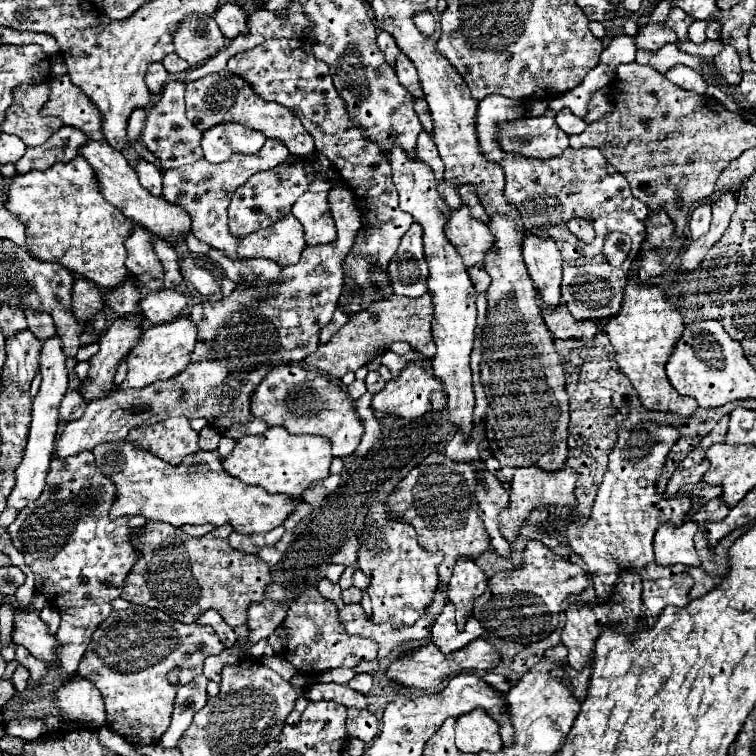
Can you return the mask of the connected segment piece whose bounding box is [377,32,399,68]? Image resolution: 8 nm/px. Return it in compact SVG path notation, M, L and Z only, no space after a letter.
M381 32L381 34L377 36L377 44L379 44L381 52L385 54L387 64L389 64L391 68L395 68L395 58L397 58L397 54L399 54L399 48L397 48L393 36L389 36L389 32Z

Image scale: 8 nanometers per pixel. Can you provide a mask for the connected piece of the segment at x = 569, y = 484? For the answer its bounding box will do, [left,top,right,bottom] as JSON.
[499,468,577,542]

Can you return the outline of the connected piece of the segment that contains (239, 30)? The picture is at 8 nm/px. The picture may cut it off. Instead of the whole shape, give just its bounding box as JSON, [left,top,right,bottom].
[213,4,249,40]

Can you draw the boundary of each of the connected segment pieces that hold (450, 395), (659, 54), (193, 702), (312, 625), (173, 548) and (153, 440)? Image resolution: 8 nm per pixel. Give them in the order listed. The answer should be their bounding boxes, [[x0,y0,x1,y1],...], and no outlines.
[[391,152,477,438],[635,44,703,74],[159,676,207,748],[283,590,377,674],[121,520,271,628],[127,416,199,464]]

